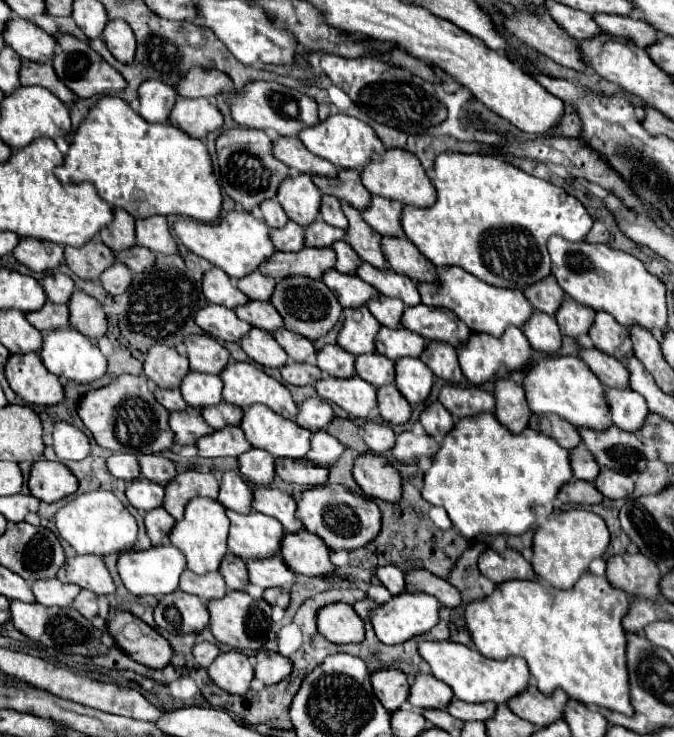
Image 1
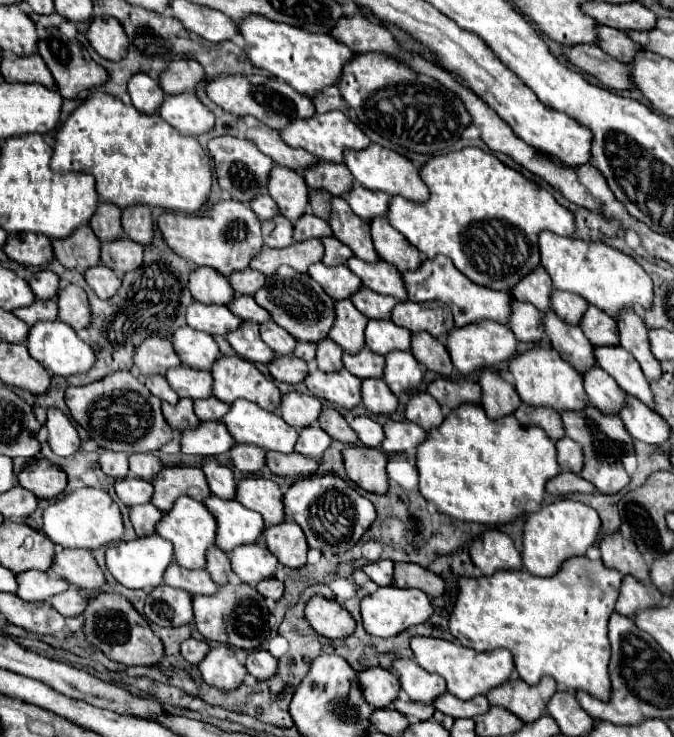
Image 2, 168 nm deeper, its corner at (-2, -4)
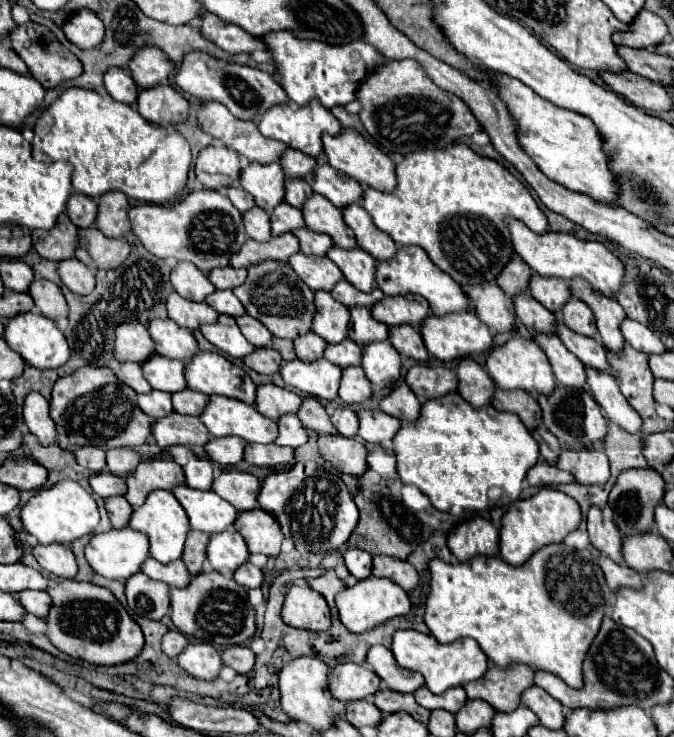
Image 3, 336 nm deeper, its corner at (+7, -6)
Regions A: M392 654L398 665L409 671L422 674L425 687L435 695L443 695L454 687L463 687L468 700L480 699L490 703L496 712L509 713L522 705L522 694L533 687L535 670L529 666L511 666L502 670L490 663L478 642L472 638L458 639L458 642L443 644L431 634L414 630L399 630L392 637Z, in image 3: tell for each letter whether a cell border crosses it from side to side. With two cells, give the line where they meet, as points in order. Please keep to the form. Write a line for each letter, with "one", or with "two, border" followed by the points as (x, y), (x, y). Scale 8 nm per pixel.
A: two, border (490, 663), (482, 676), (468, 682), (463, 687)

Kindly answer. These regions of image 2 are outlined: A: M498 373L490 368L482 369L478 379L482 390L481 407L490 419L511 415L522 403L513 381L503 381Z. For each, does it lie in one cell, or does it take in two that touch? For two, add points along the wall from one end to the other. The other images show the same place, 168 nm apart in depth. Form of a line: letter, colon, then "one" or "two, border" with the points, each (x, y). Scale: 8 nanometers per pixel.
A: one

